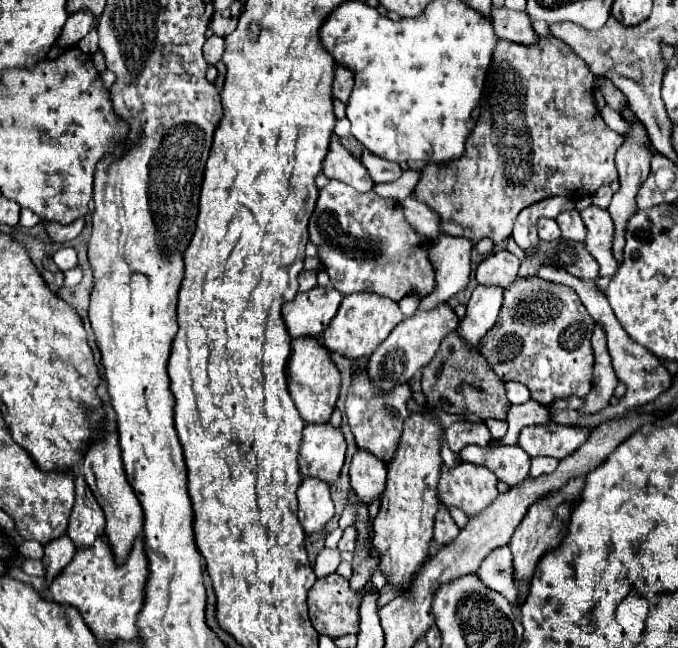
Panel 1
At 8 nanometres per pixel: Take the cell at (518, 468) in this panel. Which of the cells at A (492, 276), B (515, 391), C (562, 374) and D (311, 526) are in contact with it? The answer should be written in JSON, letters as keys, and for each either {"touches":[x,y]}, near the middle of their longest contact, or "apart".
{"A":"apart","B":"apart","C":"apart","D":"apart"}

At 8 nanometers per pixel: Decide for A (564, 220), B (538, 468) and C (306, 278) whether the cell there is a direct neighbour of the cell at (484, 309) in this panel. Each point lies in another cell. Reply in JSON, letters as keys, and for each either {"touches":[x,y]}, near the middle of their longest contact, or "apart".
{"A":"apart","B":"apart","C":"apart"}

